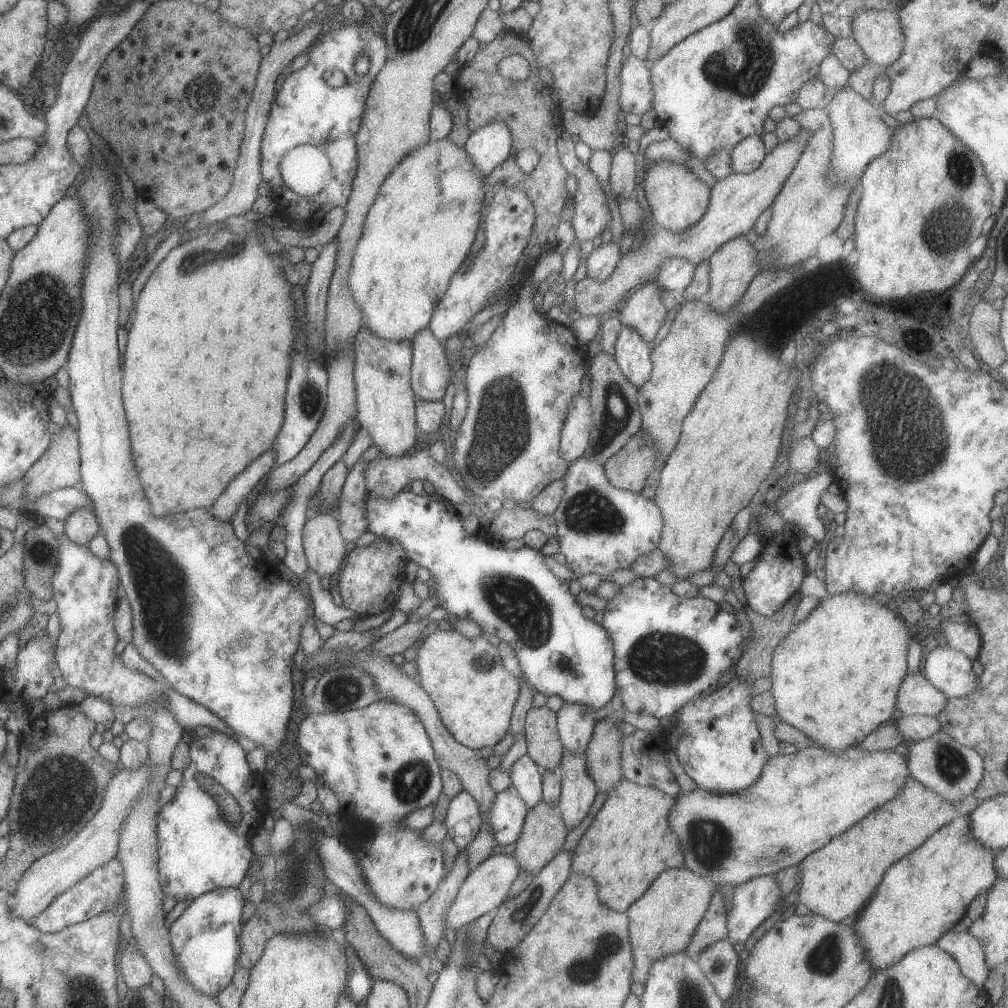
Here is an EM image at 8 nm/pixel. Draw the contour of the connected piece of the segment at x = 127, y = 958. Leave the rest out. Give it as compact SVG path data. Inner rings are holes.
M130 940L120 952L120 972L127 987L138 992L142 992L144 987L150 986L154 975L148 961Z

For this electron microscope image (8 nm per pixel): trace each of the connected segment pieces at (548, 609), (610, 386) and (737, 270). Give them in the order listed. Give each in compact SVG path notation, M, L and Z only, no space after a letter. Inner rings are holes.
M403 489L391 499L367 494L365 511L368 531L398 541L409 560L431 572L432 594L437 596L438 606L462 619L474 620L488 638L504 641L515 649L523 673L538 692L562 697L566 703L586 705L593 711L611 701L617 690L611 638L602 625L584 617L583 605L570 593L569 582L560 580L550 570L541 550L529 546L507 549L478 537L478 532L468 534L453 504L432 494L419 496Z
M601 350L595 357L589 358L591 375L591 413L593 427L589 436L588 448L584 451L584 459L592 459L604 466L629 440L641 430L643 416L639 407L639 390L620 370L614 357Z
M744 235L735 236L725 242L720 248L717 248L708 262L711 266L711 287L707 302L720 312L727 311L737 305L737 302L747 291L752 279L758 274L759 252L757 251L757 246L748 241Z

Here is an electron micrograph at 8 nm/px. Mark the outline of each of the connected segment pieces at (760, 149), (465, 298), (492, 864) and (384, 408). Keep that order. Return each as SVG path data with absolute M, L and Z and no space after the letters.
M749 135L743 138L731 152L734 173L751 173L758 170L766 156L766 148L760 137Z
M500 187L489 194L485 203L487 215L482 222L485 230L483 249L468 258L452 275L450 284L436 305L429 327L443 343L451 336L460 333L476 314L483 310L489 301L504 289L512 280L518 261L529 243L535 223L535 206L525 190L516 187Z
M513 854L490 855L477 866L460 885L457 897L446 917L446 927L458 930L464 924L472 923L483 914L498 908L509 896L511 886L521 873L521 864Z
M362 325L353 342L354 378L357 388L356 418L368 430L372 445L379 446L386 458L415 450L415 394L411 387L413 345L411 340L388 340Z

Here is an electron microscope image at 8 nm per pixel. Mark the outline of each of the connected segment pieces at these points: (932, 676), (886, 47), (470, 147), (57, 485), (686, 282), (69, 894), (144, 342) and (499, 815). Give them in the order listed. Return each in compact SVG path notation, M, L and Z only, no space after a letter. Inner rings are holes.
M937 645L924 654L922 671L948 699L969 695L979 676L972 671L973 660L954 648Z
M866 9L853 16L851 27L854 40L881 70L900 56L905 36L897 13Z
M497 121L472 131L464 148L482 176L488 176L493 168L508 158L512 141L508 127Z
M71 424L62 427L60 434L53 436L53 443L23 476L23 488L30 499L43 497L46 493L66 487L74 487L81 480L81 454L79 436L70 429Z
M673 258L665 260L660 267L655 282L666 292L679 295L690 286L695 275L695 265L689 260Z
M118 858L109 860L105 865L95 868L89 875L79 880L72 888L59 894L52 904L37 914L31 922L40 932L57 933L70 925L87 921L106 909L115 911L124 884L124 867L121 860Z
M226 228L196 236L175 246L150 275L141 290L138 304L136 304L135 319L129 328L127 349L124 352L122 392L132 452L134 452L134 464L136 468L140 468L138 480L146 492L146 498L149 500L154 516L165 517L169 514L185 513L194 509L210 510L227 489L230 480L244 472L250 464L262 456L262 453L274 448L276 437L285 419L284 394L286 394L286 380L290 372L290 350L294 344L294 326L292 326L294 304L290 300L290 294L291 284L286 280L285 273L275 256L272 256L262 243L253 245L252 242L247 241L243 232L235 234ZM210 252L214 254L211 262L206 258L200 258L204 254L208 256ZM190 253L198 256L196 260L200 264L196 268L188 266Z
M514 785L497 794L489 812L489 823L497 845L506 846L520 838L528 811L529 806L525 805Z

